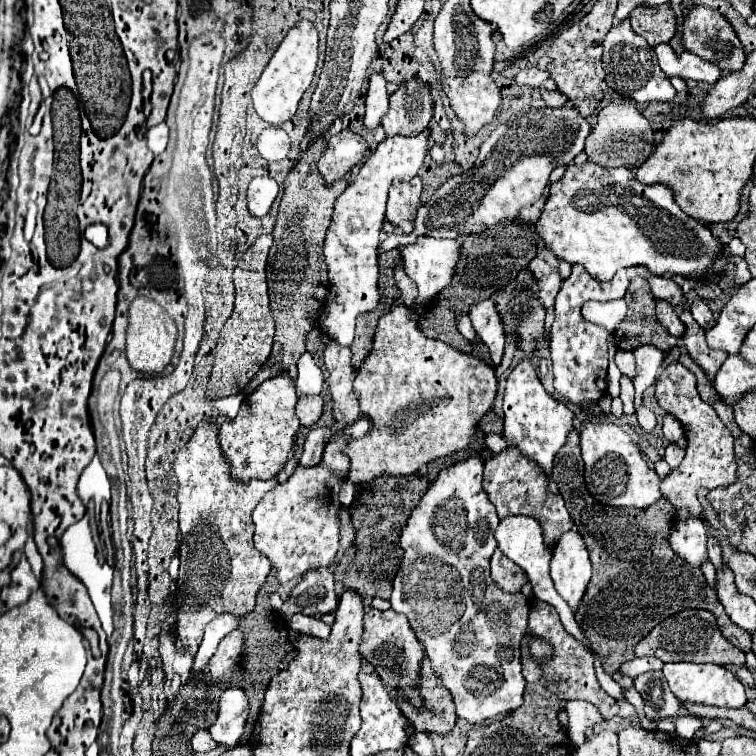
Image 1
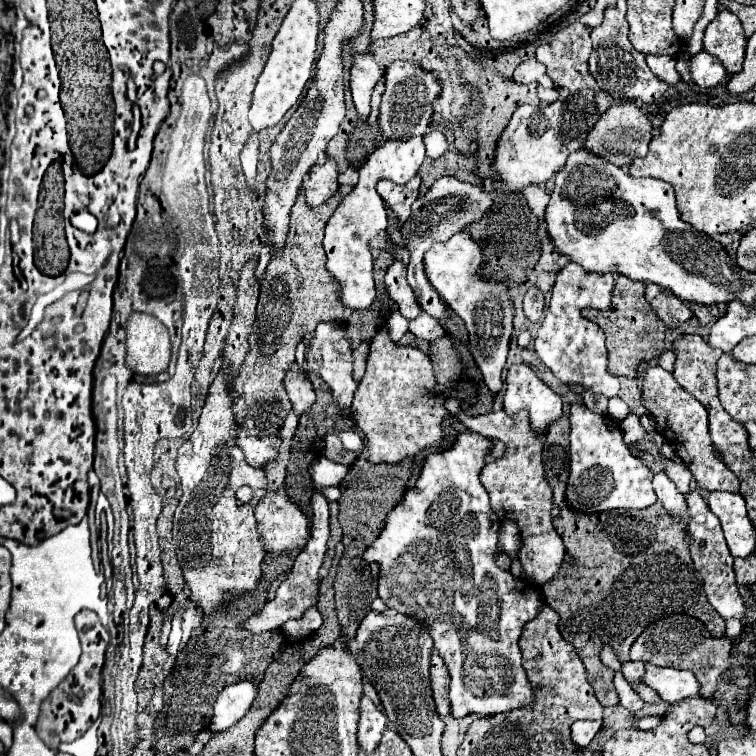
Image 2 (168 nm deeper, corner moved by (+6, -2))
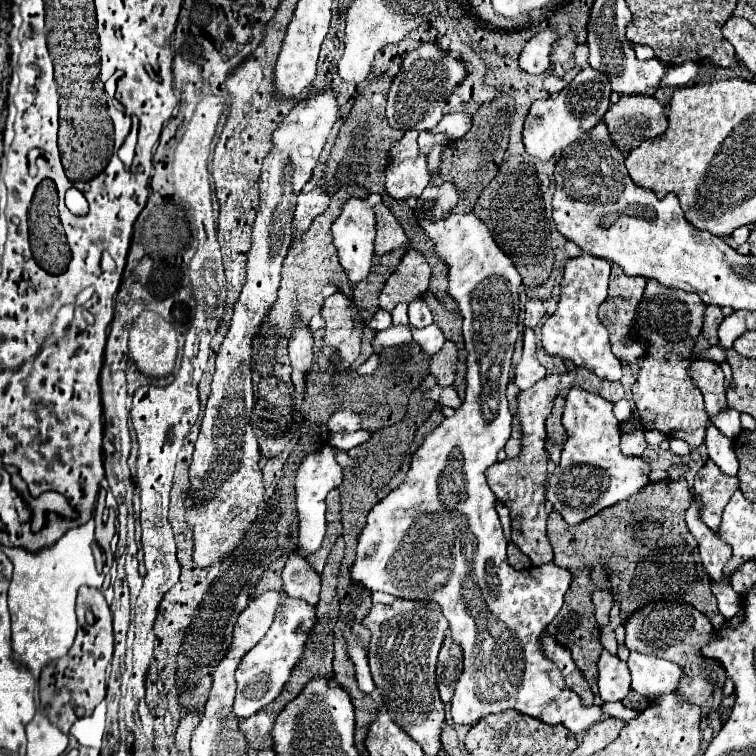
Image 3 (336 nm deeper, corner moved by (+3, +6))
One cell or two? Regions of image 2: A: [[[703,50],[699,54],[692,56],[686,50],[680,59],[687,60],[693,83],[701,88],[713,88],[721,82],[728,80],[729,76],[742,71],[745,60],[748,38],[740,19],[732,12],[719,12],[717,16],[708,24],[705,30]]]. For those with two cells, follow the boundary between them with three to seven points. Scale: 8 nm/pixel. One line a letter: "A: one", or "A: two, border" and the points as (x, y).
A: two, border (704, 51), (711, 53), (722, 64), (728, 76)

